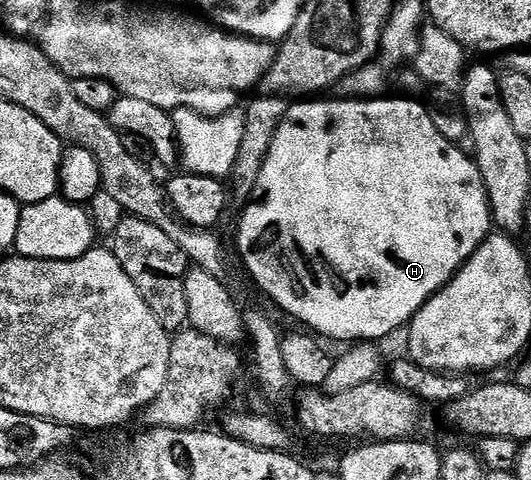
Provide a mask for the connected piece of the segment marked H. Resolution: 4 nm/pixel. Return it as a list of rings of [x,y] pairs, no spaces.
[[[370,64],[356,74],[349,75],[343,83],[357,98],[329,98],[333,96],[317,96],[312,100],[293,103],[283,116],[279,128],[275,132],[275,140],[271,140],[271,148],[267,152],[267,160],[263,160],[263,172],[259,172],[257,183],[253,189],[253,197],[240,211],[241,223],[237,226],[237,250],[245,261],[251,277],[257,286],[278,306],[286,310],[293,318],[298,318],[314,335],[322,339],[334,338],[344,344],[360,344],[370,340],[381,340],[388,334],[404,327],[416,316],[423,303],[436,290],[446,286],[457,274],[467,259],[480,248],[482,242],[491,233],[491,211],[489,197],[481,180],[477,164],[468,153],[456,150],[457,146],[441,135],[430,118],[430,111],[424,110],[417,100],[404,96],[393,98],[369,98],[377,94],[385,86],[385,74]]]

